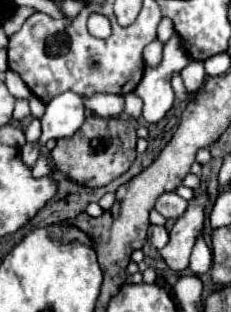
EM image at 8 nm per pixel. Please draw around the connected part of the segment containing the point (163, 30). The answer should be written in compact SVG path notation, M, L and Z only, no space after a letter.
M163 18L157 28L157 38L161 42L167 42L167 38L171 38L171 34L173 34L173 22L171 22L171 18Z

